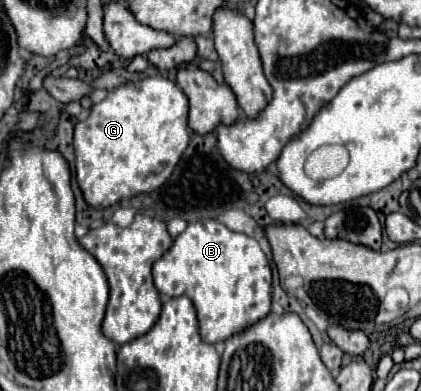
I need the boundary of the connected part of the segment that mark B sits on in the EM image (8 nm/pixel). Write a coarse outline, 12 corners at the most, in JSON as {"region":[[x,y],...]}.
{"region":[[189,223],[153,263],[207,343],[271,311],[257,239]]}

